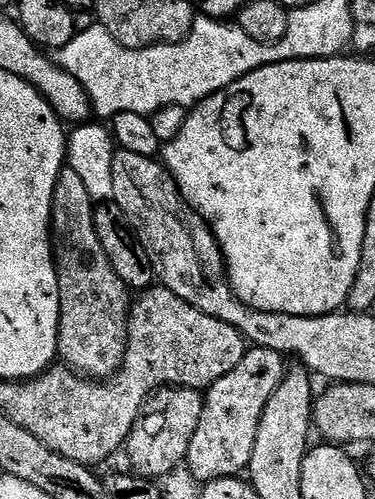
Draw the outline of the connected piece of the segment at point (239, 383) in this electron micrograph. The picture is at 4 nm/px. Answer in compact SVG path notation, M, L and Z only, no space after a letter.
M253 346L246 349L238 366L231 368L231 372L215 380L215 384L204 391L203 416L199 428L195 428L195 436L191 436L185 457L187 467L200 483L231 478L248 467L251 452L255 452L255 436L259 432L263 408L267 408L267 400L275 396L275 388L279 388L285 379L286 369L286 355L271 348Z

